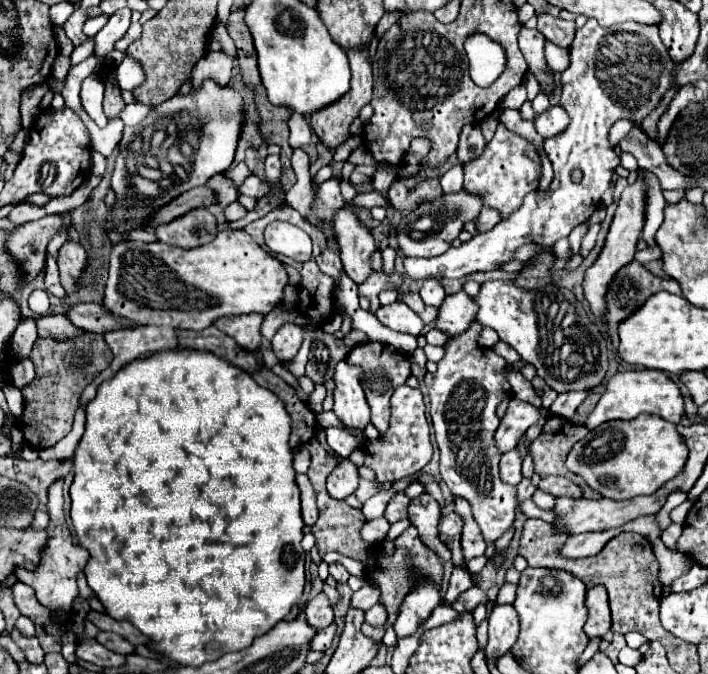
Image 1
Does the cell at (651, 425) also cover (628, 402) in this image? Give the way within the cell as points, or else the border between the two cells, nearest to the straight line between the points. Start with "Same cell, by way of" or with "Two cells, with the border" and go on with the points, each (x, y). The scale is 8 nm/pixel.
Two cells, with the border (588, 430), (593, 430), (609, 421), (636, 419), (639, 415), (645, 413), (658, 415), (675, 424)

